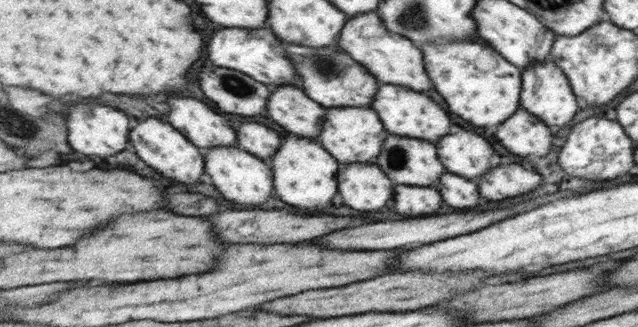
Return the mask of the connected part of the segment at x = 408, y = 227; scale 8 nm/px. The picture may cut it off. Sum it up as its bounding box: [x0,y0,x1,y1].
[312,210,488,250]

